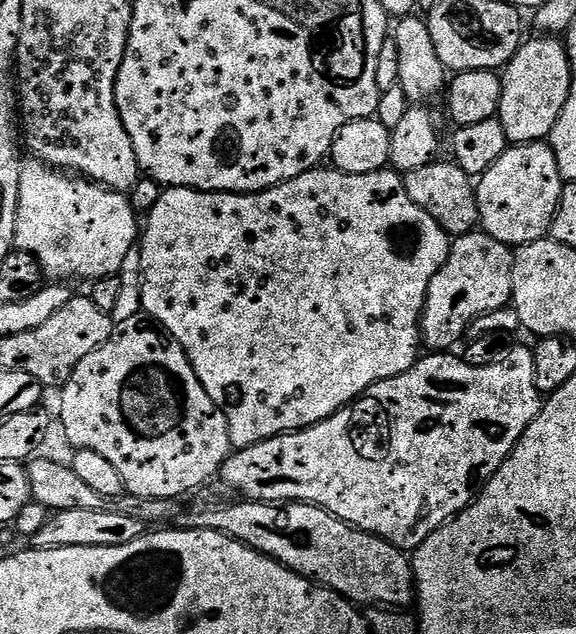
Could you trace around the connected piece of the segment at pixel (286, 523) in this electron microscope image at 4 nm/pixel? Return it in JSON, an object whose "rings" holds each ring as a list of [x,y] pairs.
{"rings":[[[237,500],[237,505],[216,505],[213,509],[200,509],[197,513],[184,513],[178,521],[181,529],[205,529],[218,531],[230,539],[250,546],[254,551],[273,557],[275,561],[316,582],[342,594],[357,606],[376,605],[372,607],[408,607],[413,604],[416,595],[416,576],[412,574],[409,554],[375,537],[373,533],[363,533],[353,525],[347,525],[321,505],[309,505],[307,501],[290,501],[287,503],[269,503],[266,501]]]}

